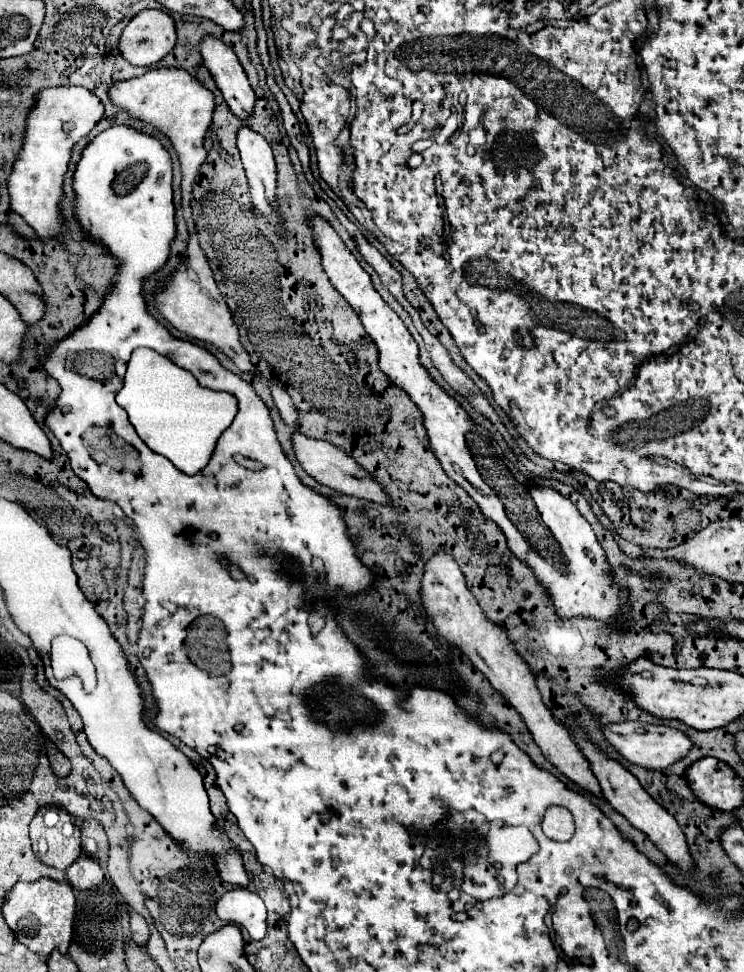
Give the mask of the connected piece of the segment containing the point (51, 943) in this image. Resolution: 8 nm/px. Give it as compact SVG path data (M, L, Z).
M40 878L36 882L18 882L6 892L2 914L16 940L24 944L30 952L50 956L54 950L66 954L72 938L76 898L66 882L56 882L50 878Z

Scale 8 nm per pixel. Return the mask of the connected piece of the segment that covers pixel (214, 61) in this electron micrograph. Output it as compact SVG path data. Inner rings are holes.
M212 34L202 38L198 50L230 110L244 118L254 106L254 90L250 88L234 50Z

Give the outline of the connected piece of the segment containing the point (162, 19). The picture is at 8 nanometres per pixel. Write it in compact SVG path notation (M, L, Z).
M142 10L122 30L118 50L132 66L152 68L174 48L174 44L174 20L162 10Z

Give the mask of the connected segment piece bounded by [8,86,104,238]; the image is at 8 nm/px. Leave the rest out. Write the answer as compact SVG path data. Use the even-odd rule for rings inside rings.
M52 86L34 96L34 106L26 114L24 142L8 176L10 208L18 212L38 236L58 236L62 230L58 202L62 196L62 180L68 170L70 150L84 138L96 122L104 118L100 98L82 86Z

